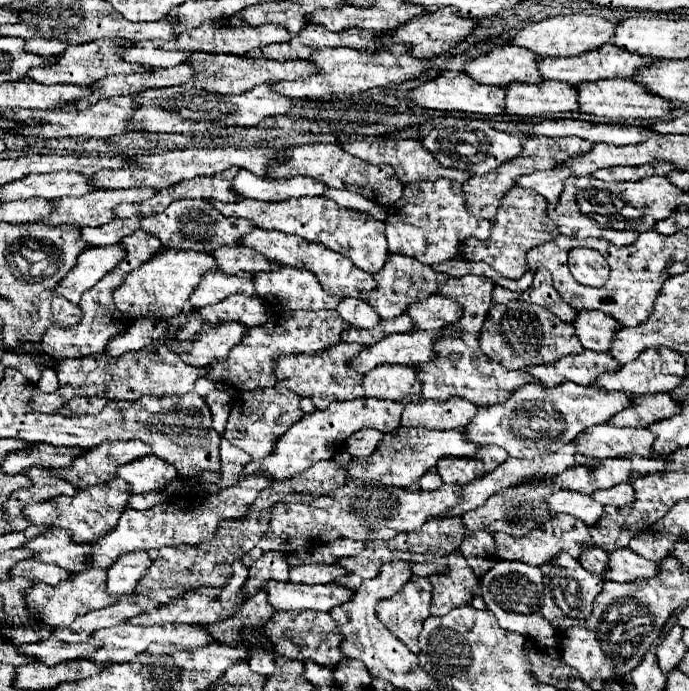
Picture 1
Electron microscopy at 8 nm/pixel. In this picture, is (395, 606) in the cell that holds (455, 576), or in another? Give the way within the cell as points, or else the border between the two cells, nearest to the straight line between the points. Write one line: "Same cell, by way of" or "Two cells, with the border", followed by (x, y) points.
Two cells, with the border (427, 578), (433, 587), (431, 605), (429, 608), (430, 616)

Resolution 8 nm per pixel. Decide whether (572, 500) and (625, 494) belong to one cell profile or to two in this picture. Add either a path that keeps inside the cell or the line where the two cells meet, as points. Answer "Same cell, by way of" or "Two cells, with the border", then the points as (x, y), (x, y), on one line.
Two cells, with the border (590, 495), (593, 500), (596, 500), (603, 506)

